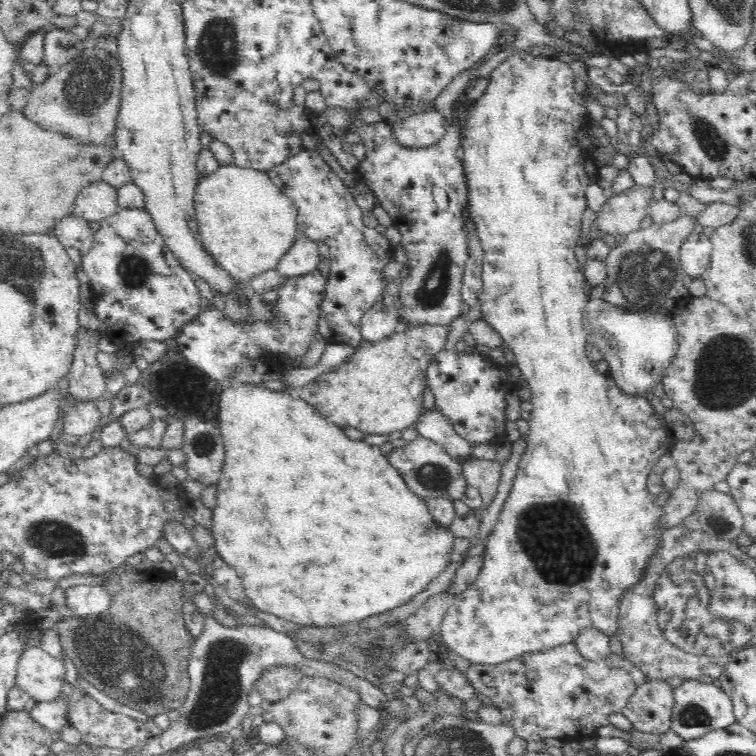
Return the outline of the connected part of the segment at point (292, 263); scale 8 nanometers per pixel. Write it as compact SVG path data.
M301 233L296 234L294 245L281 259L276 270L284 278L309 274L321 260L317 244Z

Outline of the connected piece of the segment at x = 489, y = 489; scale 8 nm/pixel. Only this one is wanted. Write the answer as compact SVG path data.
M472 456L470 460L462 462L462 468L469 478L468 484L480 492L484 507L496 499L502 476L502 465L496 459Z

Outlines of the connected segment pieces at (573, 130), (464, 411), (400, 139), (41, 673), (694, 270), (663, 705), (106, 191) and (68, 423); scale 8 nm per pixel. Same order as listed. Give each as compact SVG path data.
M526 51L514 53L493 68L484 94L474 101L472 114L468 118L466 140L461 143L464 151L462 163L466 176L469 215L477 224L484 250L483 286L475 306L480 308L481 318L488 322L492 330L500 334L506 346L514 353L518 363L518 374L522 374L528 381L533 406L528 421L529 431L525 438L525 448L513 478L512 490L504 501L494 530L490 532L487 542L481 549L482 568L474 582L458 597L452 598L439 628L447 652L454 652L472 664L494 666L530 651L572 642L584 627L596 627L610 638L616 635L617 600L622 591L642 578L647 558L658 546L662 534L662 530L655 528L662 507L654 503L654 497L648 493L646 485L648 475L658 459L664 454L669 454L674 448L670 426L660 423L660 417L656 415L653 405L648 402L645 395L625 393L611 376L597 372L596 365L586 355L588 336L582 325L582 313L589 299L582 290L584 274L578 265L575 252L581 237L582 214L587 210L585 190L590 183L596 182L598 168L590 153L582 149L575 140L578 130L583 126L580 120L588 114L584 107L585 97L587 97L585 94L576 92L574 74L566 62L558 60L556 56L534 56Z
M442 350L433 356L427 366L426 384L435 396L435 406L450 419L458 434L471 443L496 443L506 432L506 390L512 379L509 367L496 363L486 354L474 354L470 350Z
M435 108L420 114L392 122L391 136L403 148L425 149L436 144L447 131L449 124L446 118Z
M38 645L29 646L18 659L15 684L34 702L60 700L65 672L63 662Z
M701 229L692 232L680 248L680 263L682 271L692 279L700 278L707 270L711 254L712 242L702 234Z
M647 680L634 692L622 714L631 721L634 730L658 735L668 733L675 706L674 692L674 686L666 680Z
M102 179L82 189L71 208L72 215L90 222L109 218L119 208L117 189Z
M78 401L68 408L63 422L63 432L72 436L90 434L98 426L102 414L95 401Z

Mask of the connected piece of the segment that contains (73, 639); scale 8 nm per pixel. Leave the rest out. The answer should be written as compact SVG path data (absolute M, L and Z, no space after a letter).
M124 562L120 566L114 567L112 570L102 573L102 588L107 590L107 594L111 598L110 606L94 617L72 617L72 619L64 618L62 622L54 623L54 632L60 637L62 646L68 658L75 664L75 668L80 672L82 678L86 678L88 682L92 682L96 689L102 691L111 697L118 700L131 709L145 713L148 718L154 718L158 714L168 713L172 710L180 711L183 704L186 703L188 691L190 688L190 679L186 673L187 664L191 657L191 648L194 644L194 637L188 631L184 619L182 619L182 610L184 610L184 581L176 580L173 571L166 572L155 567L148 569L139 569L132 567L129 563Z

